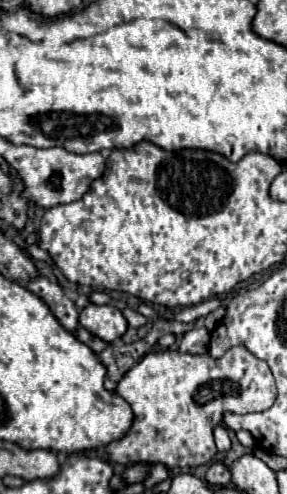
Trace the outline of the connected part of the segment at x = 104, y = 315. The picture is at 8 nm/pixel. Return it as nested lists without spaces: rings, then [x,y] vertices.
[[[94,303],[80,311],[80,325],[106,343],[112,343],[114,339],[122,337],[128,329],[128,323],[118,307]]]

